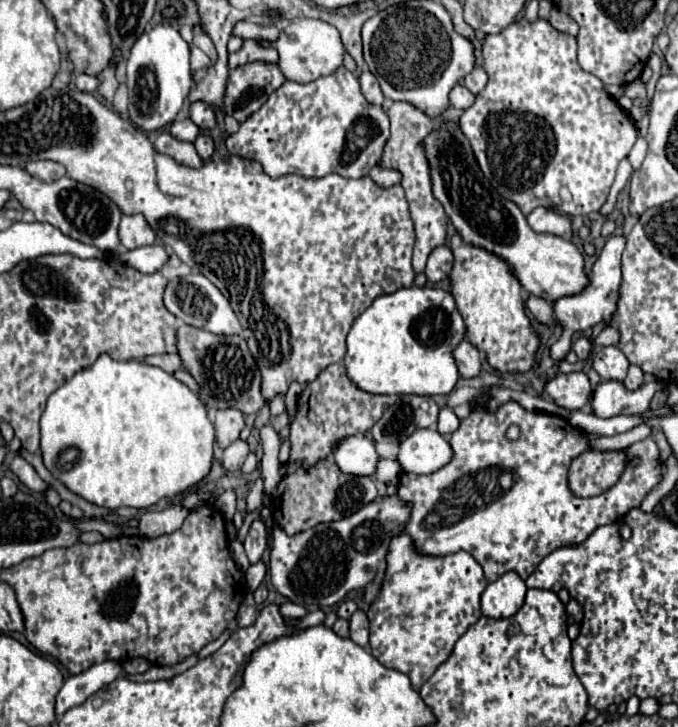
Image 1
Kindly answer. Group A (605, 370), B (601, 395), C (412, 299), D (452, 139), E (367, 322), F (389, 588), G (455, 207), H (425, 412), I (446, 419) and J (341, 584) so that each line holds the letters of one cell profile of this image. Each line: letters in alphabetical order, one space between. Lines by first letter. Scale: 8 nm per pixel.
A
B
C E
D G
F
H
I
J

